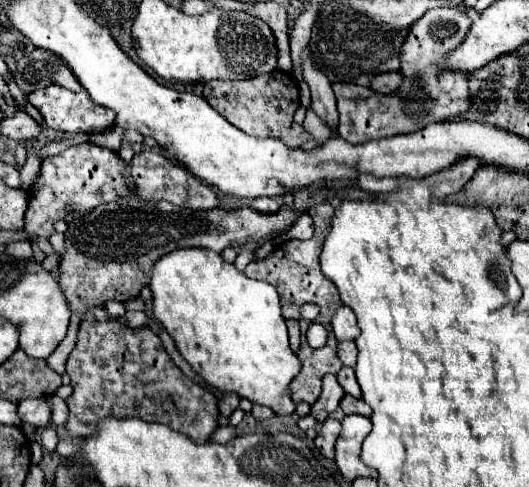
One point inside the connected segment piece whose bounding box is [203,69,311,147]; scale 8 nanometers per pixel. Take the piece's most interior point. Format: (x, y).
(263, 106)

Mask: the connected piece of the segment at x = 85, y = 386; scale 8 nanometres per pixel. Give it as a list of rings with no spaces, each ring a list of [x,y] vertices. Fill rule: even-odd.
[[[95,307],[85,313],[85,317],[81,317],[79,341],[67,359],[67,375],[71,377],[73,393],[67,399],[69,419],[65,423],[65,429],[71,437],[91,437],[97,431],[97,423],[105,417],[141,417],[149,423],[163,423],[173,431],[187,435],[195,443],[209,441],[213,429],[217,429],[219,409],[215,395],[193,383],[175,367],[175,363],[165,353],[161,339],[149,327],[131,329],[125,317],[109,317],[105,307]]]

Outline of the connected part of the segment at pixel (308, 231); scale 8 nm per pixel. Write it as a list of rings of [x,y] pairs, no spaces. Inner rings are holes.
[[[305,213],[305,215],[301,215],[299,219],[297,219],[297,223],[287,231],[287,237],[289,239],[309,239],[309,237],[313,237],[313,221],[311,221],[311,217]]]

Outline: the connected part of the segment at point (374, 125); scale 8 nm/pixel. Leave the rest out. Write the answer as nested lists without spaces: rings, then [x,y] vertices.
[[[457,7],[429,9],[409,29],[401,47],[401,75],[403,83],[397,93],[377,93],[371,87],[335,83],[333,91],[339,109],[339,135],[353,143],[365,143],[369,139],[381,139],[399,133],[413,133],[425,125],[445,121],[457,113],[469,109],[469,73],[441,71],[439,63],[465,39],[471,29],[471,19]]]

